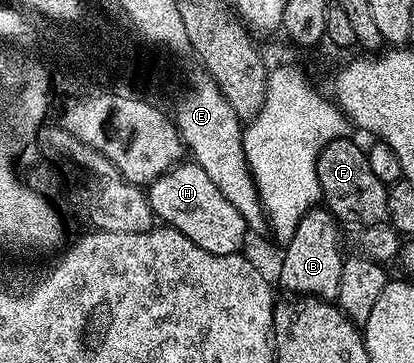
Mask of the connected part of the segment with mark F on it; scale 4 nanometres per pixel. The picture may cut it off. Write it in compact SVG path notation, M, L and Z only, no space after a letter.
M351 138L329 142L319 152L319 161L315 167L319 178L319 190L322 203L327 211L335 215L335 219L358 226L382 225L389 214L388 185L373 174L369 166L366 151L351 141Z

